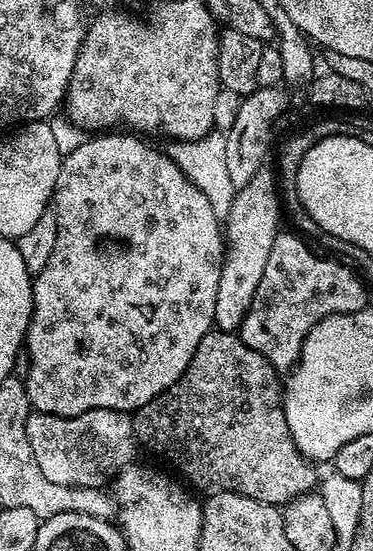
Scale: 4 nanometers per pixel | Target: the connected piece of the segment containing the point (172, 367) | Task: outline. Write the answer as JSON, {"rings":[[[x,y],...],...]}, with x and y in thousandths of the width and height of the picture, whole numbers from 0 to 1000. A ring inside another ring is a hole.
{"rings":[[[282,238],[241,247],[201,274],[172,279],[158,303],[155,328],[142,343],[137,385],[153,392],[153,425],[142,472],[126,490],[131,539],[107,541],[110,635],[88,648],[88,672],[64,686],[80,737],[102,750],[209,757],[257,742],[365,746],[429,713],[445,713],[501,673],[501,659],[523,644],[544,608],[574,595],[576,535],[587,535],[592,479],[603,475],[598,408],[566,383],[566,368],[523,332],[491,318],[485,305],[456,289],[450,276],[408,270],[375,247],[346,238]]]}

